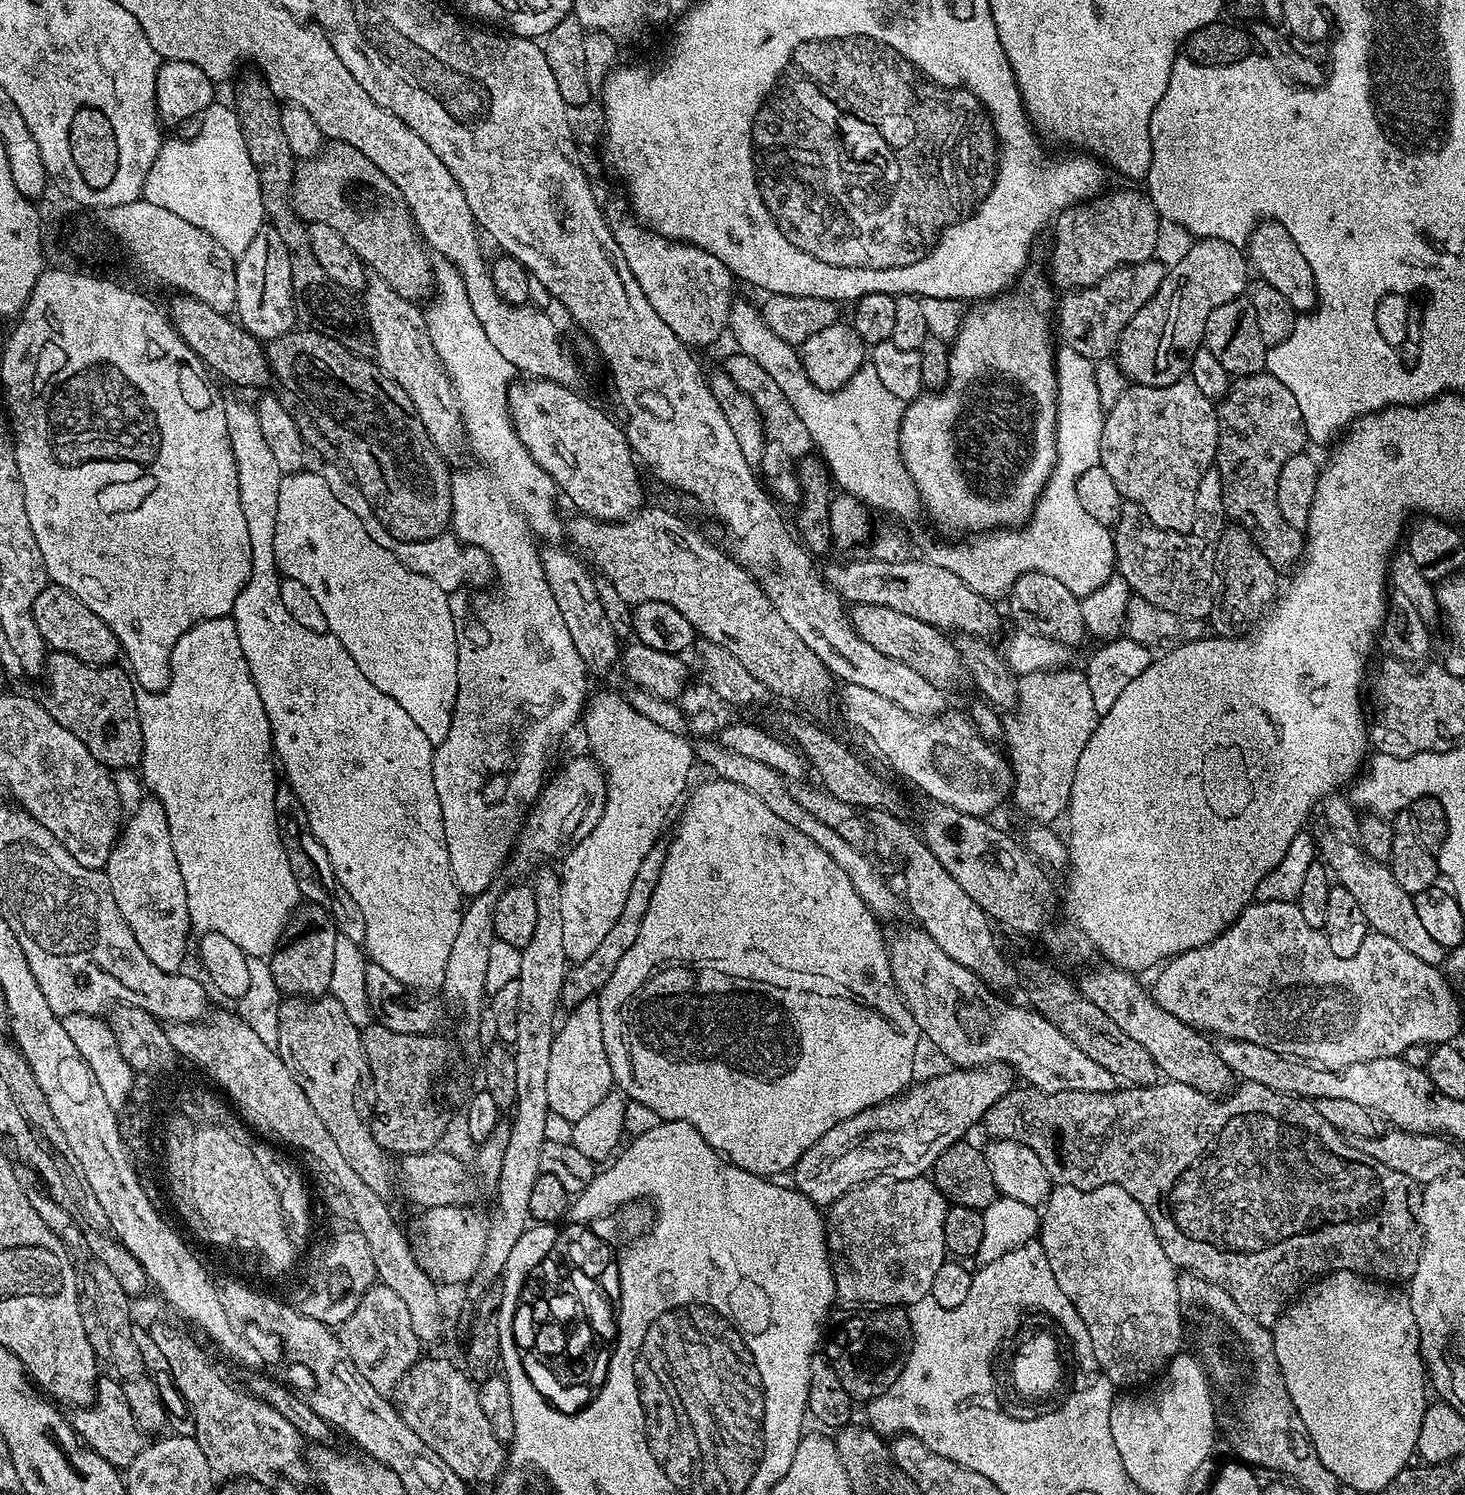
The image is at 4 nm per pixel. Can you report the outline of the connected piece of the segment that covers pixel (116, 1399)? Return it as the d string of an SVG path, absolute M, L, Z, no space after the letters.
M97 1379L96 1398L91 1404L81 1407L73 1416L70 1423L76 1435L84 1441L85 1445L93 1448L98 1455L106 1458L117 1470L126 1470L130 1462L144 1449L146 1443L145 1433L137 1424L134 1414L130 1414L130 1402L126 1402L123 1383L119 1379Z

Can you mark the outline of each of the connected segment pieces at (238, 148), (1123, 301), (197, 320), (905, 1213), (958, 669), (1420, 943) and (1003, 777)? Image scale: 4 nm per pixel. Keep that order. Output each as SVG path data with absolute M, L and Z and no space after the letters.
M212 103L198 117L200 129L193 140L161 143L158 158L154 158L154 166L146 174L142 196L201 228L223 251L225 248L232 258L238 258L246 254L254 234L265 227L266 217L258 170L250 162L238 114L235 107L220 103Z
M1153 258L1115 268L1089 288L1069 291L1065 295L1068 297L1061 304L1059 301L1054 312L1054 332L1059 343L1070 350L1078 350L1078 354L1093 362L1100 362L1107 352L1111 353L1122 330L1126 330L1126 322L1130 322L1130 318L1134 318L1134 314L1138 314L1138 310L1142 310L1142 306L1146 306L1162 286L1166 268L1158 261Z
M176 294L171 298L172 305L166 308L167 315L176 333L184 339L186 346L190 346L190 350L194 350L205 369L212 371L213 368L222 379L240 388L264 388L273 383L265 345L251 336L231 315L214 310L193 296Z
M927 1175L914 1178L901 1178L901 1180L889 1180L877 1178L868 1181L867 1184L859 1184L851 1188L842 1198L834 1201L826 1212L826 1231L828 1234L828 1255L832 1261L832 1273L834 1274L834 1286L836 1287L837 1301L845 1300L848 1304L860 1304L856 1306L911 1306L922 1298L926 1298L934 1286L934 1274L938 1274L938 1266L946 1263L946 1249L944 1247L944 1235L942 1226L946 1222L946 1214L949 1210L948 1199L940 1193L936 1183Z
M853 604L850 608L850 619L858 638L862 642L870 642L878 654L886 654L898 662L906 662L910 670L918 670L930 686L938 686L946 694L956 692L970 677L960 657L960 652L951 639L947 640L941 629L930 626L910 614L898 614L898 610L890 610L890 606L870 606L869 604Z
M1331 834L1319 837L1318 852L1321 857L1325 856L1323 859L1335 883L1354 894L1358 906L1362 906L1362 914L1366 914L1366 922L1371 931L1386 934L1386 938L1394 938L1394 942L1398 942L1402 950L1410 950L1410 954L1414 954L1414 958L1422 958L1422 962L1443 965L1445 948L1438 946L1438 942L1430 938L1422 922L1418 922L1418 910L1414 910L1411 894L1402 890L1398 882L1394 882L1394 874L1387 863L1371 860L1353 841L1340 840Z
M844 684L840 692L840 708L844 711L844 720L853 724L866 739L884 755L884 760L900 776L905 776L912 784L917 784L928 795L929 801L946 806L954 806L962 814L987 817L1004 799L1013 795L1013 772L1009 758L999 747L984 740L973 726L971 719L964 716L941 715L939 718L921 718L906 714L902 706L894 706L890 698L874 694L862 686Z

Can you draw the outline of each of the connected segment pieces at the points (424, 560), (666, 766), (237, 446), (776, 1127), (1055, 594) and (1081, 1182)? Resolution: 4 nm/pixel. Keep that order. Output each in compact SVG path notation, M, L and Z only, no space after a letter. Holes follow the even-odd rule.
M349 483L348 493L343 493L342 499L349 510L354 510L354 514L358 514L358 522L362 522L366 534L370 534L370 538L374 538L374 542L378 542L378 546L386 546L386 550L390 550L390 554L394 554L394 558L398 558L398 562L402 562L402 566L414 570L414 574L422 574L426 578L430 578L430 582L442 586L444 592L451 594L461 591L465 587L464 580L470 579L471 576L474 583L484 584L493 575L491 556L487 556L481 548L461 544L459 538L454 534L435 536L422 542L406 542L394 538L394 534L390 534L390 530L386 530L386 526L382 526L382 522L376 517L370 506L370 502L366 502L362 490L356 483Z
M604 692L601 696L591 697L590 703L587 705L586 711L582 716L582 728L584 724L584 732L588 735L588 744L592 747L590 751L591 759L600 765L600 769L604 771L604 781L606 782L606 810L602 814L602 818L598 818L598 826L594 826L594 830L590 830L590 834L586 834L586 838L582 838L582 842L573 844L570 851L563 857L562 879L560 889L562 890L562 946L566 950L569 961L572 964L582 962L586 958L590 958L590 954L594 954L597 946L602 946L602 942L606 938L606 933L614 927L614 922L618 922L618 914L622 914L622 906L626 906L626 894L630 894L630 886L634 883L634 878L638 874L638 866L642 866L642 858L646 858L646 854L650 854L653 848L657 847L660 831L664 828L664 819L668 816L668 811L676 804L676 799L680 796L680 791L688 784L688 775L692 772L692 764L694 765L694 748L691 743L687 744L685 738L679 732L671 732L662 726L658 726L654 722L650 722L650 718L646 718L642 714L638 714L638 710L634 710L631 704L623 695L619 696L616 692Z
M225 399L226 410L226 434L230 434L230 446L234 450L234 462L238 466L238 494L242 502L242 515L246 517L246 530L250 530L250 558L252 559L252 573L246 582L246 586L234 598L234 606L230 613L234 626L238 630L238 642L242 646L242 654L246 658L246 666L250 666L250 674L254 678L254 686L258 686L258 698L262 698L262 706L266 710L266 718L270 722L272 731L272 746L275 759L282 769L282 776L286 779L287 787L298 798L301 808L306 810L306 818L310 822L310 830L314 830L314 838L322 842L322 850L330 858L330 866L334 866L336 880L341 886L347 888L348 893L354 898L356 905L362 910L362 918L366 918L366 938L363 947L369 961L382 970L394 974L398 982L413 990L432 990L428 988L443 989L446 978L446 962L450 959L450 946L454 946L454 937L458 934L458 926L462 922L462 897L458 886L452 877L450 870L450 854L446 846L446 834L444 833L444 819L442 818L442 806L438 802L438 790L434 790L434 770L432 769L432 754L434 745L426 734L418 727L418 722L390 698L390 694L382 694L362 670L358 670L358 662L350 658L346 646L338 642L330 634L306 630L282 606L282 594L280 593L281 573L276 566L274 558L274 522L278 522L278 486L280 485L281 472L278 470L278 462L274 453L270 451L270 442L262 438L262 429L258 427L256 409L251 403L243 404L240 400Z
M719 778L708 779L712 780L700 785L689 798L688 805L684 808L684 817L681 818L680 825L676 828L676 837L673 838L672 845L667 845L664 853L664 865L660 871L658 882L654 886L654 894L650 898L649 912L646 914L646 918L642 918L642 930L638 930L638 939L634 941L634 946L630 946L630 950L626 950L626 954L622 954L610 982L606 982L604 989L598 993L600 1009L602 1010L602 1042L606 1042L606 1058L610 1058L610 1070L615 1087L628 1100L642 1102L642 1106L650 1106L650 1110L654 1110L654 1114L658 1114L661 1120L681 1120L694 1126L694 1130L698 1130L698 1134L702 1134L702 1138L706 1138L706 1142L715 1152L723 1154L729 1164L746 1168L750 1174L776 1178L779 1177L779 1172L791 1173L793 1166L802 1158L802 1154L806 1154L806 1150L810 1150L810 1146L814 1146L814 1142L818 1142L818 1138L822 1138L822 1134L826 1134L826 1130L838 1126L838 1122L842 1122L862 1110L872 1108L876 1104L883 1104L894 1096L901 1095L910 1084L908 1072L912 1072L916 1068L916 1047L922 1044L922 1037L920 1028L914 1022L910 1010L900 996L900 991L896 989L896 984L892 981L892 970L888 961L885 937L876 936L880 928L878 925L872 924L876 923L873 920L872 911L862 902L862 898L858 898L858 890L854 890L846 870L840 869L838 862L829 860L827 856L820 853L810 841L804 838L801 832L794 830L794 826L781 822L778 814L774 814L774 810L770 810L770 806L766 806L766 802L762 802L762 798L754 798L754 794L750 794L750 790L742 790L742 786L734 786L734 782L726 782ZM700 804L704 808L724 808L724 816L700 816ZM694 942L698 942L696 948L702 948L702 952L646 952L643 949L647 946L692 946Z
M1027 572L1014 582L1006 597L1008 612L1012 615L1015 627L1057 640L1065 646L1073 646L1080 639L1085 639L1084 623L1082 622L1081 597L1075 596L1058 578L1050 578L1050 574Z
M1173 1080L1149 1088L1124 1086L1115 1092L1043 1092L1031 1086L1013 1086L1005 1096L998 1098L998 1102L994 1102L994 1106L990 1106L984 1115L982 1128L989 1132L987 1135L993 1140L1013 1140L1030 1146L1030 1150L1034 1150L1038 1158L1050 1166L1053 1185L1074 1186L1083 1192L1111 1184L1122 1186L1122 1190L1126 1190L1126 1194L1130 1194L1130 1198L1146 1210L1146 1218L1150 1218L1150 1226L1154 1226L1154 1234L1158 1234L1158 1242L1162 1242L1166 1258L1170 1258L1177 1269L1192 1272L1226 1290L1226 1294L1230 1294L1240 1309L1254 1318L1254 1322L1269 1326L1275 1324L1289 1301L1305 1285L1330 1272L1357 1272L1377 1282L1411 1281L1414 1270L1418 1270L1418 1258L1424 1241L1418 1219L1421 1185L1416 1184L1414 1178L1406 1178L1406 1174L1398 1174L1398 1170L1390 1170L1390 1166L1382 1166L1355 1143L1342 1138L1340 1132L1334 1130L1322 1114L1318 1114L1313 1101L1290 1096L1287 1092L1275 1092L1270 1090L1270 1086L1261 1084L1244 1082L1239 1086L1240 1089L1237 1087L1219 1098L1207 1096L1205 1092L1194 1090L1194 1086Z

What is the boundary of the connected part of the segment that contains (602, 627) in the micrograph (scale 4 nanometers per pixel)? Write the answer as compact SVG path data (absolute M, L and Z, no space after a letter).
M545 547L542 552L542 570L546 574L546 582L550 582L550 594L554 594L558 610L562 610L566 630L570 630L574 650L578 650L585 669L592 671L593 668L596 672L608 672L615 664L617 667L621 659L622 641L616 637L613 628L610 627L610 622L602 610L602 602L598 602L596 580L589 565L579 555L568 552L563 552L560 548Z

